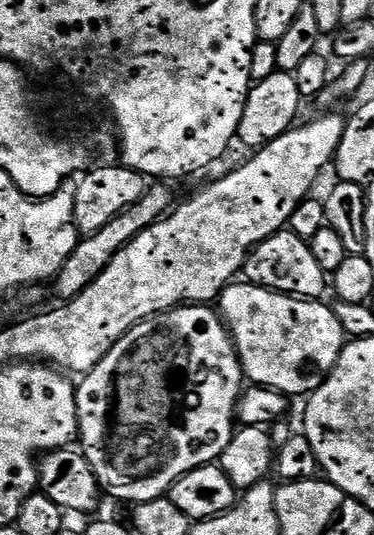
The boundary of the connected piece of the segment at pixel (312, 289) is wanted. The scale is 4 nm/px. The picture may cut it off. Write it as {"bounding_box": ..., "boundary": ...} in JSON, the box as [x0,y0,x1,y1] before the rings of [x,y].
{"bounding_box":[242,230,330,300],"boundary":[[[291,230],[276,232],[257,244],[244,259],[242,276],[247,283],[255,284],[258,288],[269,288],[272,292],[298,296],[305,300],[320,300],[323,292],[327,293],[330,288],[329,277],[314,259],[311,243],[298,238]]]}

